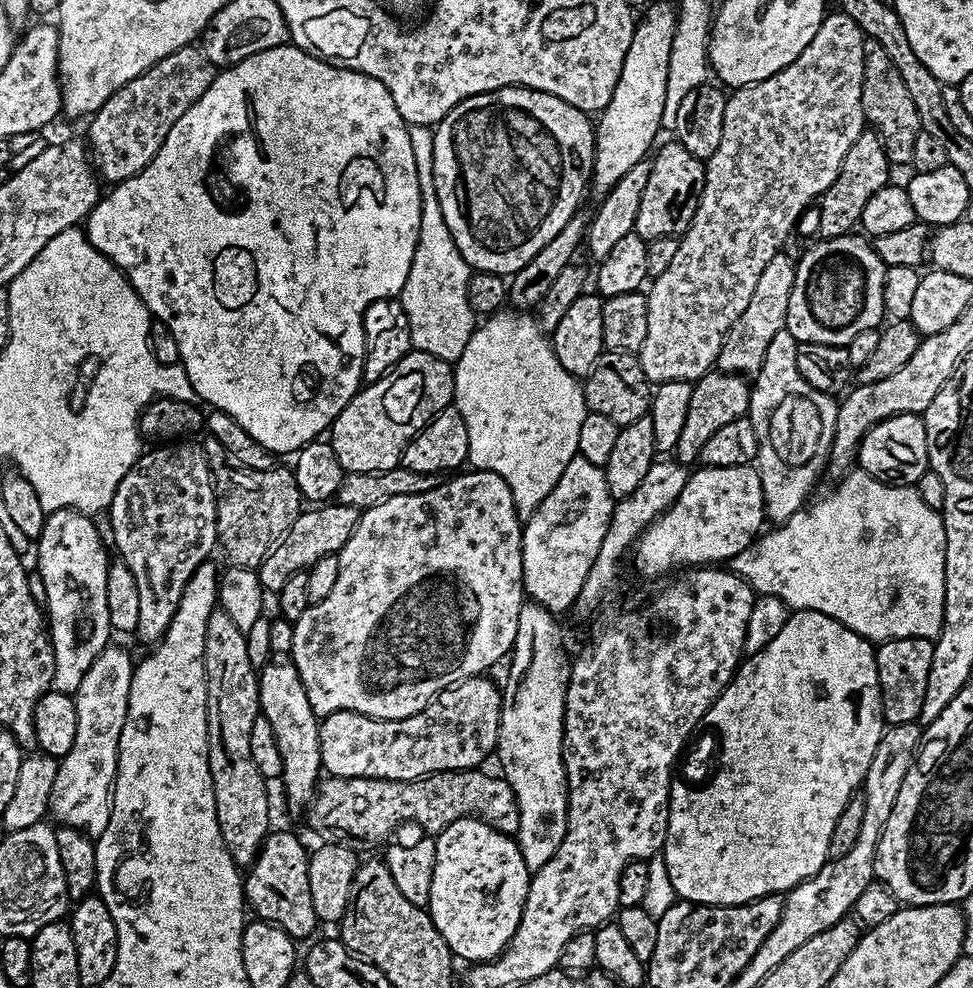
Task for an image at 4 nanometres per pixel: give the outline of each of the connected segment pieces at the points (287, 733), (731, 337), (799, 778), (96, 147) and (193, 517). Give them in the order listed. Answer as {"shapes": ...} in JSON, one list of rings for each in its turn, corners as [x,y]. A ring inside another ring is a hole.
{"shapes":[[[[272,662],[258,672],[260,682],[260,711],[270,722],[278,750],[282,754],[284,775],[282,785],[288,800],[294,807],[303,809],[312,803],[322,779],[320,762],[320,720],[310,710],[310,698],[306,698],[306,686],[302,686],[298,670],[290,662]]],[[[781,254],[770,258],[758,277],[758,286],[754,286],[754,294],[750,294],[750,303],[746,310],[738,314],[734,326],[726,334],[716,359],[715,367],[722,372],[734,372],[745,378],[755,377],[762,366],[762,358],[766,358],[766,349],[770,347],[770,338],[774,334],[785,331],[786,314],[790,306],[790,290],[794,290],[796,277],[796,260]]],[[[796,610],[789,615],[786,626],[782,626],[781,632],[774,637],[774,642],[770,642],[770,646],[766,646],[762,650],[751,653],[741,663],[736,670],[736,675],[732,677],[732,681],[722,690],[722,694],[713,702],[712,707],[708,710],[709,714],[717,718],[717,724],[724,731],[724,772],[720,776],[716,776],[716,784],[712,784],[705,792],[685,791],[683,789],[672,789],[668,798],[667,814],[668,829],[666,830],[666,838],[664,839],[664,847],[662,855],[666,862],[666,870],[670,870],[670,882],[674,882],[674,890],[677,897],[681,900],[689,900],[692,904],[748,904],[751,900],[757,900],[763,896],[774,896],[777,894],[787,894],[791,888],[798,886],[803,880],[808,880],[814,875],[827,860],[829,860],[828,847],[830,846],[830,833],[834,830],[834,822],[838,822],[838,814],[842,814],[842,810],[846,806],[846,802],[850,802],[850,798],[857,795],[858,789],[864,783],[864,775],[866,770],[870,770],[870,762],[874,762],[874,750],[878,750],[878,742],[884,736],[886,727],[884,722],[884,711],[882,710],[882,694],[880,693],[880,683],[878,682],[878,666],[876,665],[876,648],[873,641],[865,640],[864,637],[857,634],[854,630],[850,630],[842,622],[838,622],[834,618],[830,618],[821,612],[805,612]]],[[[203,47],[179,48],[110,94],[110,98],[106,98],[104,105],[87,121],[86,140],[99,179],[109,180],[109,185],[115,186],[146,170],[154,154],[162,150],[162,142],[166,142],[170,126],[174,126],[174,122],[178,122],[178,118],[182,118],[182,114],[186,114],[186,110],[190,110],[206,90],[210,90],[217,71],[216,65],[206,58]]],[[[176,442],[141,453],[115,488],[114,498],[108,507],[117,557],[132,572],[138,587],[139,615],[134,634],[147,646],[159,643],[164,636],[190,578],[201,565],[207,563],[218,544],[216,491],[212,483],[211,465],[203,447],[192,443]]]]}

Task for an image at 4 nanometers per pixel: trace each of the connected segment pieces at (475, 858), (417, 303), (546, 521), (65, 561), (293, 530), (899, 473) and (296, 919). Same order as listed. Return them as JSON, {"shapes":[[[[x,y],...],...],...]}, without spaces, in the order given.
{"shapes":[[[[474,816],[450,822],[435,842],[434,878],[426,909],[429,918],[453,957],[461,956],[467,962],[495,960],[514,938],[514,930],[518,930],[528,893],[530,869],[522,858],[520,845]]],[[[414,124],[408,133],[410,147],[414,150],[414,166],[418,166],[422,222],[414,262],[410,262],[410,274],[406,274],[406,286],[402,286],[398,299],[410,322],[413,349],[454,362],[462,350],[466,350],[466,342],[470,342],[478,327],[478,317],[466,298],[470,269],[450,234],[450,226],[446,226],[446,218],[442,218],[442,206],[434,186],[433,129],[427,124]]],[[[579,454],[562,470],[562,478],[554,482],[554,490],[542,498],[542,502],[534,510],[534,514],[527,517],[522,528],[520,541],[522,542],[522,570],[524,571],[524,591],[527,599],[533,604],[540,604],[553,614],[568,612],[573,607],[583,582],[598,557],[602,538],[610,526],[614,497],[610,494],[610,486],[606,486],[606,474],[603,467],[594,462],[586,462]]],[[[59,508],[57,512],[47,513],[44,529],[39,540],[35,541],[35,567],[42,574],[42,582],[46,586],[46,624],[52,637],[54,650],[54,678],[52,688],[57,692],[74,694],[78,686],[82,686],[82,678],[86,678],[86,670],[102,654],[102,650],[109,647],[108,635],[113,635],[110,624],[109,611],[106,604],[106,580],[110,565],[110,557],[100,541],[100,532],[91,515],[77,512],[71,508]]],[[[324,502],[309,508],[312,508],[309,512],[308,509],[301,511],[294,526],[290,526],[290,534],[286,534],[286,538],[282,538],[277,548],[261,562],[258,571],[265,593],[279,594],[282,586],[286,586],[294,574],[312,568],[318,558],[337,555],[342,546],[350,542],[350,534],[354,534],[360,521],[361,509],[339,502]]],[[[903,412],[875,424],[860,439],[858,464],[863,472],[882,481],[883,484],[915,486],[918,478],[922,478],[922,474],[926,474],[930,470],[923,415]]],[[[269,831],[264,837],[264,844],[260,847],[260,853],[247,869],[243,877],[244,898],[249,909],[256,911],[255,915],[267,922],[278,926],[287,936],[297,942],[303,942],[315,928],[318,921],[314,914],[314,901],[310,898],[310,874],[308,873],[309,849],[304,849],[304,844],[292,832]]]]}

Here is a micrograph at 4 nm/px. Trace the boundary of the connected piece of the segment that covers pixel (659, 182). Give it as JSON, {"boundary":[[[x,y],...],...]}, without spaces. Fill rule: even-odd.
{"boundary":[[[678,142],[664,144],[655,149],[651,157],[650,178],[646,181],[646,190],[642,193],[642,202],[638,206],[638,218],[634,231],[644,240],[684,235],[698,210],[700,195],[704,189],[705,161],[694,158],[686,146]]]}

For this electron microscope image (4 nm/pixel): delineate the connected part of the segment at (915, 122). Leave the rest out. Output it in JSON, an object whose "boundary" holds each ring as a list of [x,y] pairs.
{"boundary":[[[869,39],[864,41],[862,110],[871,131],[878,134],[889,161],[893,165],[911,165],[914,158],[914,138],[918,138],[918,134],[922,131],[918,110],[914,110],[914,102],[910,99],[910,93],[906,91],[906,86],[902,83],[894,62],[890,62],[890,54],[886,54],[886,50],[878,46],[878,42]]]}

